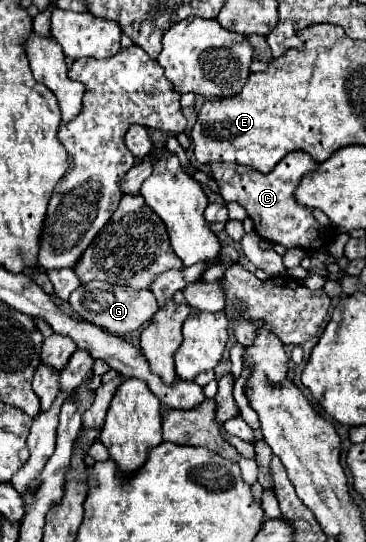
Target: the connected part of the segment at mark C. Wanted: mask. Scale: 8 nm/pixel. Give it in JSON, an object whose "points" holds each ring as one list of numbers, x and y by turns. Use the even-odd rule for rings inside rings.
{"points":[[302,151,288,153,270,173,258,173,250,167,232,163,210,165,212,177,216,179,224,201,240,203,246,209,248,217,252,217,254,229,264,241,284,247,302,247,306,251,320,251,336,239,336,229,320,227,308,207,298,207,298,203,294,203,294,187,300,183,302,175,306,175,306,171,312,171,314,167,316,163,312,161,312,157]]}

